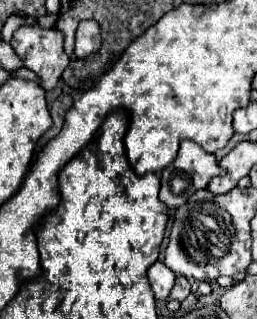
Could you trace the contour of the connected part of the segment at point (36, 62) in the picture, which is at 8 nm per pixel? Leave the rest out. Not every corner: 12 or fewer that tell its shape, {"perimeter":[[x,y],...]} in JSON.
{"perimeter":[[24,25],[16,55],[52,91],[70,59],[62,33]]}

